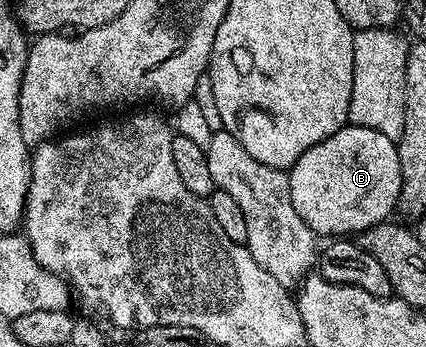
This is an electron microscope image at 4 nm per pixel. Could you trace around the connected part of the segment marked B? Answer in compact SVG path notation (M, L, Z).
M346 123L323 143L303 151L288 175L291 203L295 203L299 219L321 239L360 235L374 225L388 222L393 209L395 213L398 208L401 168L397 143L387 135L379 135L379 131L371 131L371 127Z

